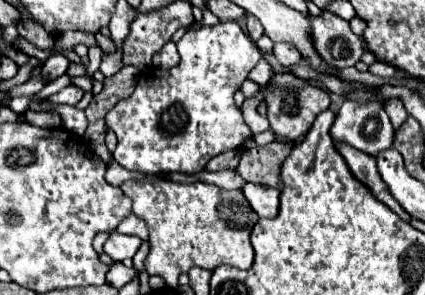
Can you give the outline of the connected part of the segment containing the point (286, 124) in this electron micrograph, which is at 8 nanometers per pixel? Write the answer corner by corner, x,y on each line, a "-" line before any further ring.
279,72
273,74
267,88
265,88
265,98
263,102
267,104
267,118
275,134
287,138
287,140
297,140
305,136
315,120
315,116
323,110
329,108
331,100
325,90
319,90
317,86
309,84
307,80
295,76
293,72

